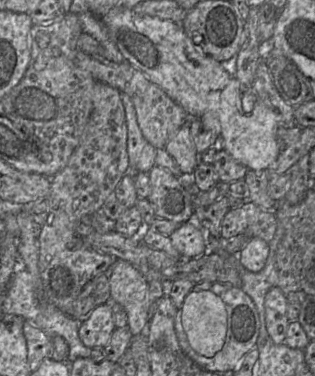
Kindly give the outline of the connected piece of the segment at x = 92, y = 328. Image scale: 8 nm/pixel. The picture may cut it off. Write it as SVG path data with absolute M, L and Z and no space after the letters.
M108 303L101 304L80 321L79 338L90 349L105 347L115 328L111 306Z

